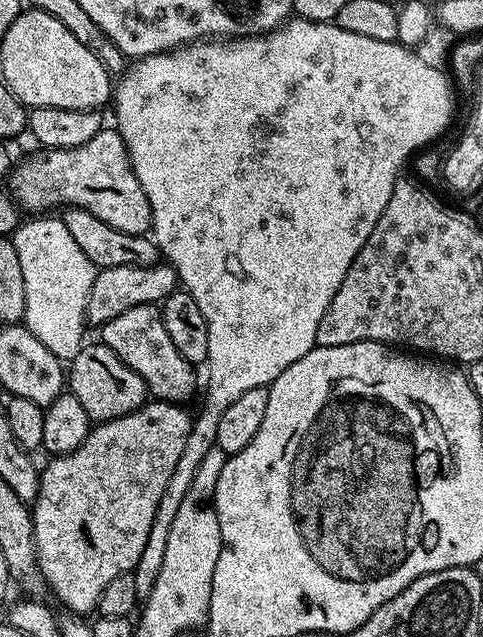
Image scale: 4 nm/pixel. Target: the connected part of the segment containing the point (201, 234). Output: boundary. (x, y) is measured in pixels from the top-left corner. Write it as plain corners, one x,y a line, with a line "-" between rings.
292,18
275,32
265,32
262,36
209,38
172,48
162,54
144,56
115,81
110,101
111,107
116,107
114,127
126,146
138,186
142,186
146,202
150,202
150,235
156,241
161,257
176,271
176,279
183,291
198,302
198,310
202,310
202,318
206,318
206,330
210,330
210,350
206,361
208,389
204,392
204,409
200,416
198,412
193,419
190,438
186,438
186,446
182,446
182,455
178,457
178,466
174,466
174,474
170,474
170,482
158,502
158,511
154,513
154,523
150,525
150,538
146,538
142,558
138,558
132,569
134,587
140,598
146,598
150,590
154,590
154,582
158,582
158,570
162,570
162,557
166,554
166,541
170,538
170,525
178,515
182,498
186,498
186,490
190,490
190,482
194,482
194,474
198,474
198,466
202,466
202,458
206,458
206,454
216,447
218,418
222,418
230,402
238,399
238,394
267,388
275,382
278,374
282,374
282,370
286,370
286,366
298,362
298,358
317,347
318,322
322,322
322,314
326,314
330,298
338,294
338,286
342,286
342,278
346,278
346,270
350,270
354,258
358,258
358,250
362,250
366,238
370,238
374,226
378,226
378,218
382,218
382,210
386,210
386,202
390,202
390,194
394,194
394,186
403,173
400,171
404,163
408,159
409,163
425,146
439,141
439,136
447,130
452,120
453,81
446,72
444,77
442,69
427,64
416,52
419,51
396,40
378,42
378,38
350,34
350,30
342,30
334,22
315,24
312,20

